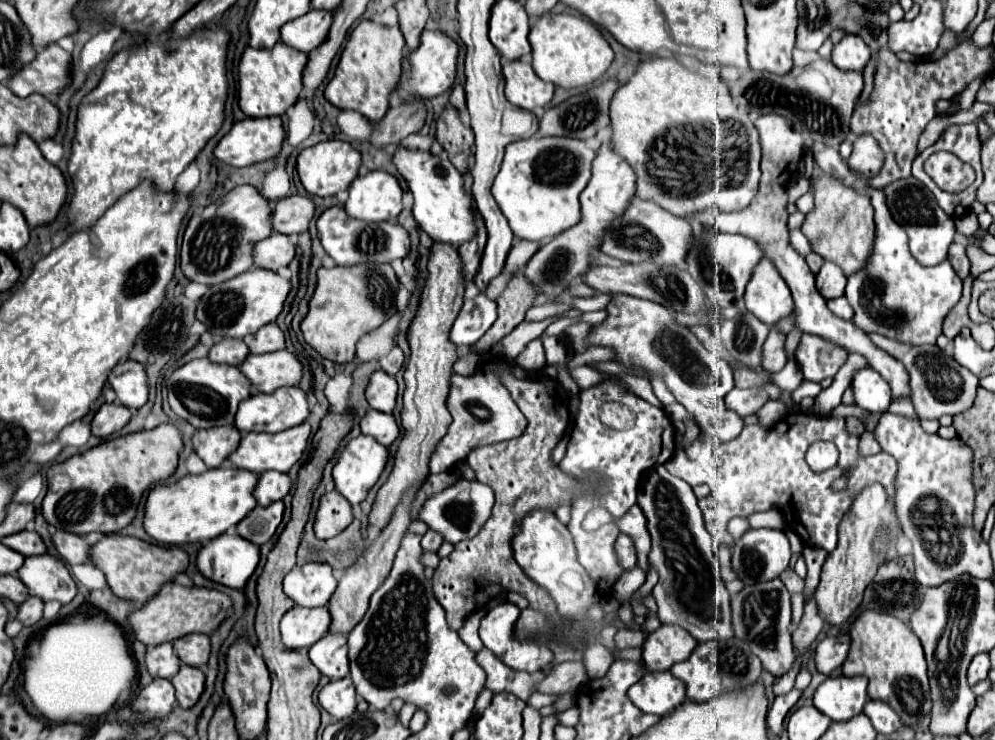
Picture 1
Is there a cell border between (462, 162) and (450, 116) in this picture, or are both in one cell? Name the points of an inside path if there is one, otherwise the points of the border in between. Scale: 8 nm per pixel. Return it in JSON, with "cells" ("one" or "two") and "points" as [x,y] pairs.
{"cells":"one","points":[[462,147]]}

